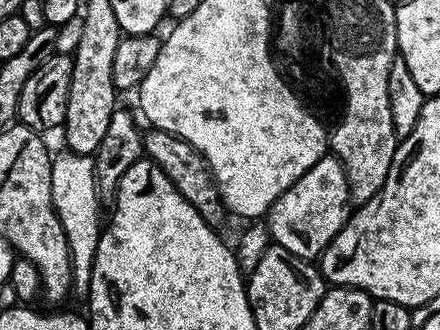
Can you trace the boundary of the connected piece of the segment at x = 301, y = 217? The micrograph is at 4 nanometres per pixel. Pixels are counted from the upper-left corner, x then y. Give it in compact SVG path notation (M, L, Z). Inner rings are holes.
M324 156L272 204L265 215L265 225L271 231L274 245L289 248L293 256L315 260L335 239L337 232L341 232L352 210L353 199L345 168L338 158Z

